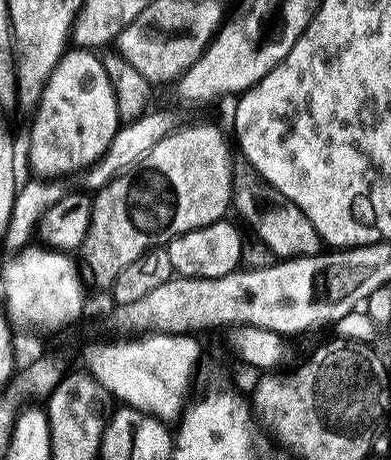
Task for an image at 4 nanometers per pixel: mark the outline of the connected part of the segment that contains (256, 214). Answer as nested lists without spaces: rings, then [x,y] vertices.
[[[238,167],[234,171],[234,196],[232,198],[233,208],[250,224],[249,232],[259,237],[268,247],[272,247],[275,258],[278,259],[314,259],[321,249],[324,249],[324,242],[319,237],[316,227],[288,199],[283,193],[271,189],[253,169],[249,167]]]

